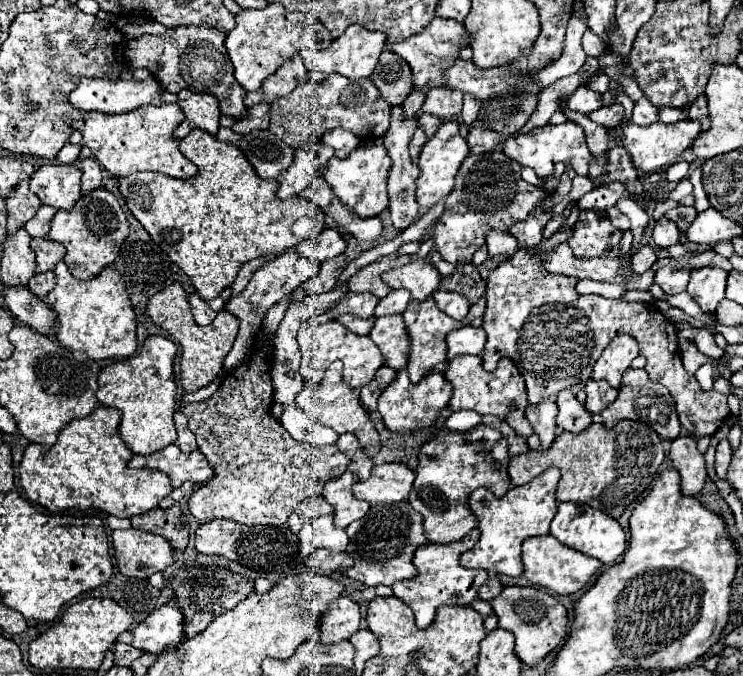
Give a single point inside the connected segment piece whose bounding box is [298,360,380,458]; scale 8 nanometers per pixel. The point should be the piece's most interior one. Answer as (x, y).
(331, 403)

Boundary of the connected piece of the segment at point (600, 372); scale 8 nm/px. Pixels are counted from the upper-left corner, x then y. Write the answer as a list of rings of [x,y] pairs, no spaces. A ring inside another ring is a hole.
[[[618,334],[600,354],[600,358],[594,364],[592,378],[606,380],[610,386],[618,388],[622,372],[630,366],[630,362],[638,356],[638,342],[632,336]]]

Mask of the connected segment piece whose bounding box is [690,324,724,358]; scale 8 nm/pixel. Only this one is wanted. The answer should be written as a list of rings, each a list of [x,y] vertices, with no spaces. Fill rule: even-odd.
[[[690,324],[690,328],[694,332],[694,344],[702,354],[706,354],[708,358],[720,358],[722,356],[724,350],[714,344],[714,336],[706,328],[694,328],[692,324]]]

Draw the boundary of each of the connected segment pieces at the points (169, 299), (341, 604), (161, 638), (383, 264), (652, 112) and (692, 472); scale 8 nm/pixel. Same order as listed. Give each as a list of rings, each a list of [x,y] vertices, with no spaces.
[[[172,284],[166,286],[164,290],[160,290],[158,294],[154,294],[148,302],[148,314],[154,320],[154,324],[158,324],[160,328],[164,328],[172,340],[182,348],[182,358],[180,358],[180,368],[182,368],[182,386],[186,392],[196,392],[202,386],[214,382],[218,376],[222,376],[224,372],[224,358],[230,352],[234,338],[238,334],[238,318],[232,316],[230,312],[222,310],[208,326],[198,326],[190,314],[190,306],[184,294],[184,288],[180,284]]]
[[[340,596],[332,602],[332,608],[328,608],[320,616],[318,636],[324,644],[330,644],[350,638],[358,628],[360,628],[358,604],[346,596]]]
[[[174,602],[164,604],[154,610],[144,622],[140,622],[130,642],[136,648],[142,648],[150,654],[160,654],[170,646],[178,646],[184,640],[184,614]]]
[[[432,240],[428,242],[422,242],[420,246],[420,252],[416,256],[404,256],[404,254],[394,254],[394,256],[384,256],[364,268],[360,268],[350,280],[348,280],[348,290],[350,292],[372,292],[374,296],[382,298],[390,292],[390,288],[382,282],[380,274],[386,272],[386,270],[392,270],[396,266],[402,266],[402,264],[408,264],[416,258],[422,258],[424,254],[428,254],[428,250],[432,248]]]
[[[640,98],[632,112],[632,124],[648,126],[652,122],[658,122],[658,108],[654,104],[650,104],[646,98]]]
[[[678,436],[676,440],[672,440],[670,458],[672,458],[672,466],[680,472],[682,494],[696,496],[706,480],[706,464],[692,436]]]

